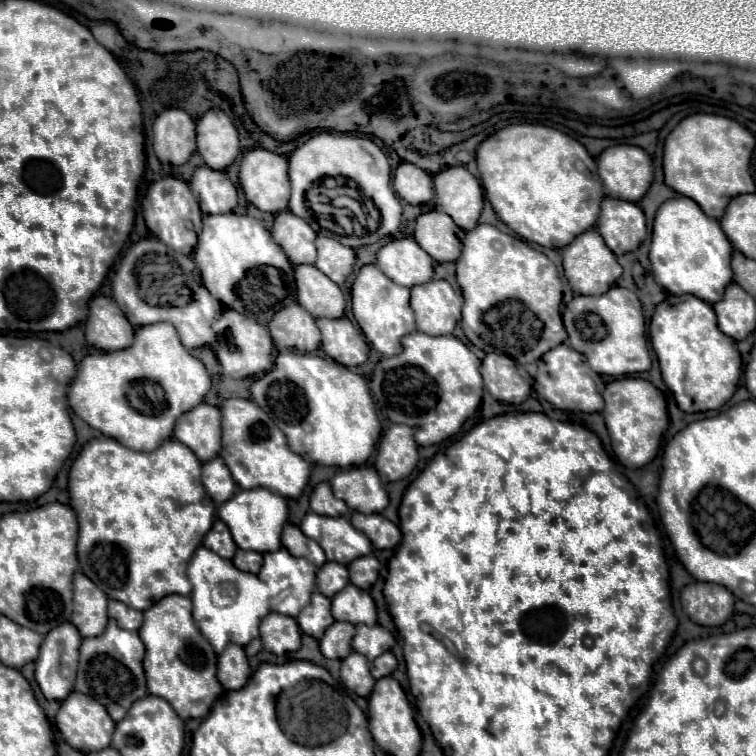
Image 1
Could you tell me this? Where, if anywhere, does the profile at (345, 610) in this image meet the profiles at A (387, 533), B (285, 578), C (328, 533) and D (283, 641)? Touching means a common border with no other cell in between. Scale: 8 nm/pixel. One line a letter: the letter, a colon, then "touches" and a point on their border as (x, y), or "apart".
A: apart
B: apart
C: apart
D: apart

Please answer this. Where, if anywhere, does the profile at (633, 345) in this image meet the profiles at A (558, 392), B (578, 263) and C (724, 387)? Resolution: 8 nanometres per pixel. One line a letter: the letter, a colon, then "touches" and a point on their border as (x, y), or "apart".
A: touches (585, 359)
B: touches (596, 295)
C: touches (646, 334)

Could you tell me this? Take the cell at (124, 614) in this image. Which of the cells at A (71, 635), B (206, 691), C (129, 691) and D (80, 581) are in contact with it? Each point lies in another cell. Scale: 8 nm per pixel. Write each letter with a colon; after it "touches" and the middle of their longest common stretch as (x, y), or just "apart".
A: apart
B: touches (142, 620)
C: touches (122, 627)
D: touches (106, 609)

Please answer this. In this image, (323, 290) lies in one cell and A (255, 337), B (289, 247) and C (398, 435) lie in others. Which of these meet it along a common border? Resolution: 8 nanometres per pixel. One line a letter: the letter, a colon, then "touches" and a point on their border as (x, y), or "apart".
A: apart
B: touches (303, 263)
C: apart

